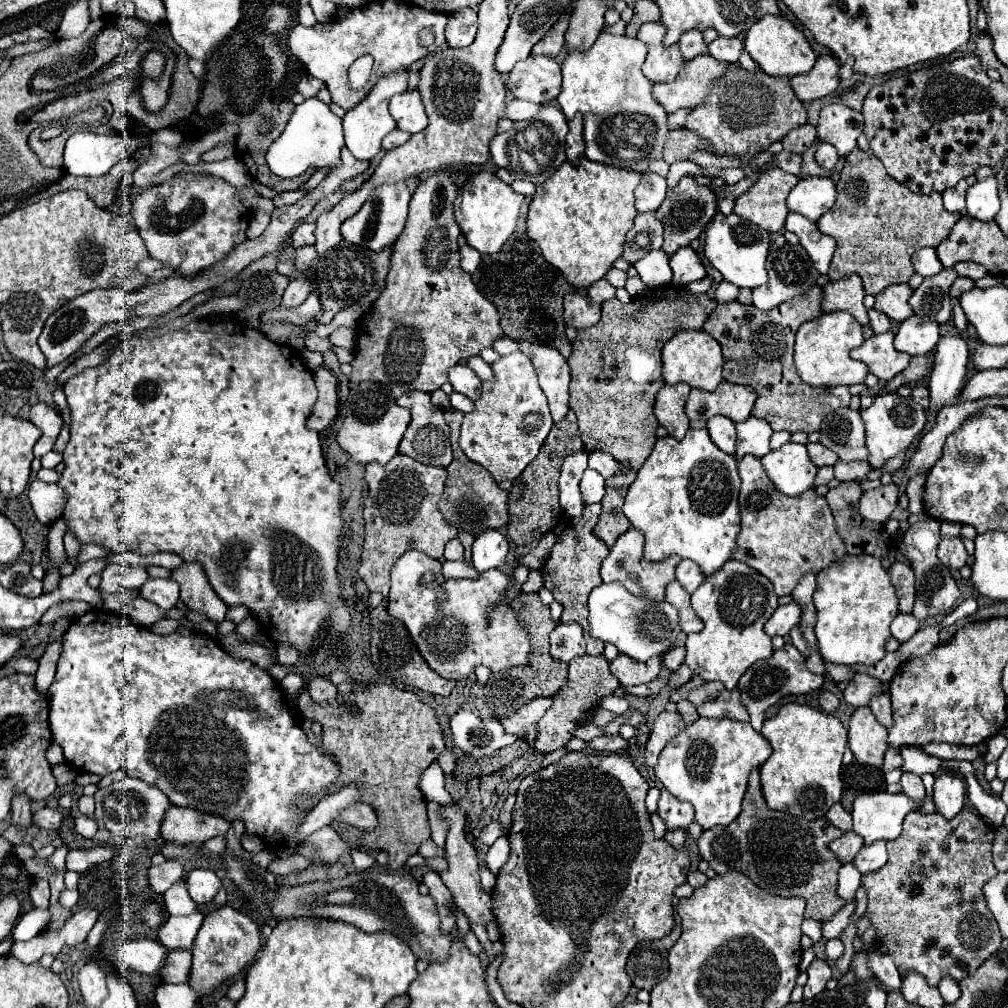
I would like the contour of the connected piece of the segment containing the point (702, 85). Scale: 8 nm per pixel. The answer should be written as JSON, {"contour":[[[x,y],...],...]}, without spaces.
{"contour":[[[696,56],[686,62],[674,82],[654,84],[652,94],[668,114],[680,108],[696,108],[730,66],[732,64],[714,60],[712,56]]]}

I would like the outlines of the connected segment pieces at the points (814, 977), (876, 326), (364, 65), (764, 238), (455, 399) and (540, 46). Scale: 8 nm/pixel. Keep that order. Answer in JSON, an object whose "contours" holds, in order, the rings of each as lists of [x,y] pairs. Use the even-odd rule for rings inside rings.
{"contours":[[[[814,960],[808,966],[808,982],[804,986],[804,998],[814,998],[826,988],[826,982],[830,980],[832,970],[824,960]]],[[[870,308],[870,310],[868,310],[868,316],[870,316],[870,326],[872,326],[874,334],[882,334],[882,332],[888,332],[888,330],[892,328],[890,318],[888,318],[886,314]]],[[[360,56],[352,68],[350,68],[350,88],[360,90],[368,80],[370,80],[370,70],[372,70],[372,56]]],[[[718,212],[708,226],[704,252],[710,260],[710,264],[724,276],[724,280],[736,284],[738,288],[756,288],[756,286],[766,284],[766,280],[768,280],[766,268],[764,268],[768,248],[770,248],[770,234],[764,228],[760,228],[758,224],[752,224],[736,214],[724,216]]],[[[453,392],[450,395],[450,404],[452,405],[451,407],[460,412],[464,412],[464,414],[468,414],[468,412],[474,410],[474,402],[468,400],[466,396],[462,396],[462,394],[458,392]]],[[[568,14],[562,16],[562,18],[556,22],[556,26],[552,26],[552,28],[546,32],[546,36],[532,48],[532,54],[534,54],[534,56],[542,54],[542,56],[552,56],[552,58],[556,58],[556,56],[562,52],[562,48],[564,48],[566,28],[568,28]]]]}

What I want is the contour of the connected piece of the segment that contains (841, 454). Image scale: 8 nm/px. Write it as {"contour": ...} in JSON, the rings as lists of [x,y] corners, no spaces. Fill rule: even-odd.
{"contour":[[[840,408],[824,418],[820,428],[820,442],[834,450],[840,460],[864,460],[868,462],[866,434],[858,410]]]}

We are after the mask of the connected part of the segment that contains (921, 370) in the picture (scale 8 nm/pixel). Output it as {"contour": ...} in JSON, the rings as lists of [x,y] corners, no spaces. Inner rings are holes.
{"contour":[[[932,354],[914,356],[910,360],[908,368],[904,372],[900,372],[900,376],[894,376],[892,382],[886,382],[884,384],[884,392],[894,392],[902,384],[916,384],[916,382],[920,382],[924,376],[928,376],[930,366],[932,366]]]}

